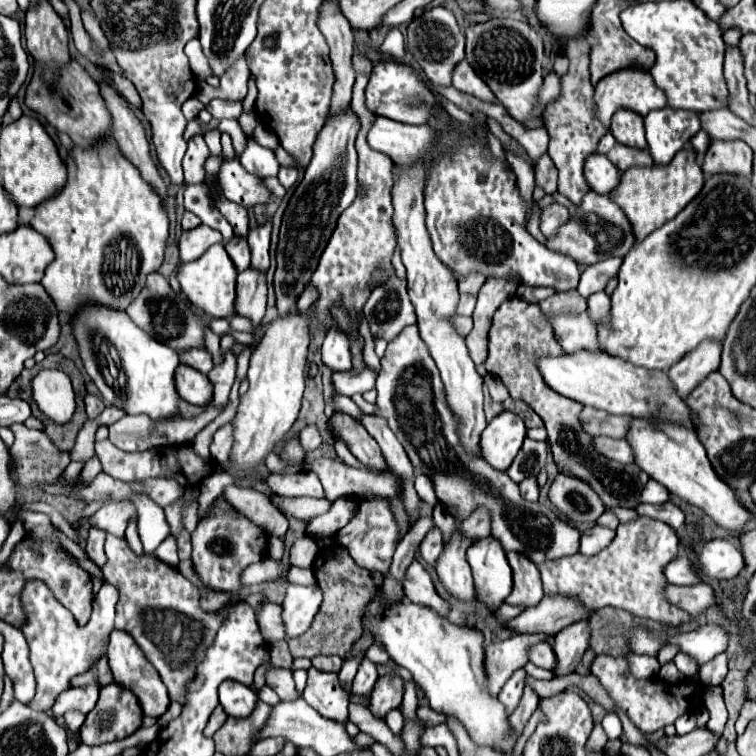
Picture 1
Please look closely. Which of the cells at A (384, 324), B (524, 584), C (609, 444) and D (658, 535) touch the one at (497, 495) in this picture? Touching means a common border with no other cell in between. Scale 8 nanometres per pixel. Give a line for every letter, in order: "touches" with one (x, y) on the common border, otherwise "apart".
A: touches (399, 333)
B: touches (525, 556)
C: apart
D: touches (558, 557)

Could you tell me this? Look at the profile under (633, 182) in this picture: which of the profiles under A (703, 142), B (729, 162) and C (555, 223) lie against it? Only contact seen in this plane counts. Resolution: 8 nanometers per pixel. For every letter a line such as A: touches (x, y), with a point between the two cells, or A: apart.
A: touches (696, 152)
B: touches (702, 170)
C: apart

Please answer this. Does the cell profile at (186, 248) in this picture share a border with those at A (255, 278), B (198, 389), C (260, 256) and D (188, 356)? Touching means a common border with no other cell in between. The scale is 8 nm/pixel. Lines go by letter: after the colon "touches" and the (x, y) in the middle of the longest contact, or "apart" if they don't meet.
A: apart
B: apart
C: apart
D: apart

